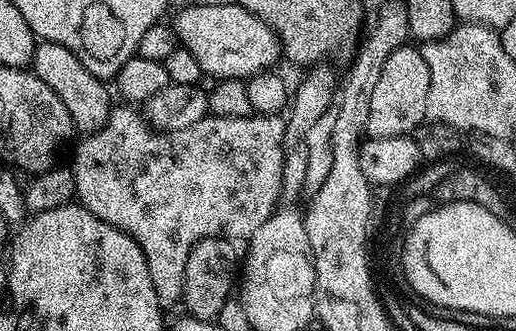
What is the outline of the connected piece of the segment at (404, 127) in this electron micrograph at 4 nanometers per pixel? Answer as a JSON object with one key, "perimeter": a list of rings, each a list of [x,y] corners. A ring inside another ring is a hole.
{"perimeter":[[[406,46],[395,50],[379,74],[379,82],[371,94],[371,110],[367,114],[367,133],[370,137],[395,138],[416,133],[421,123],[426,123],[427,90],[431,74],[423,62],[421,48]]]}

